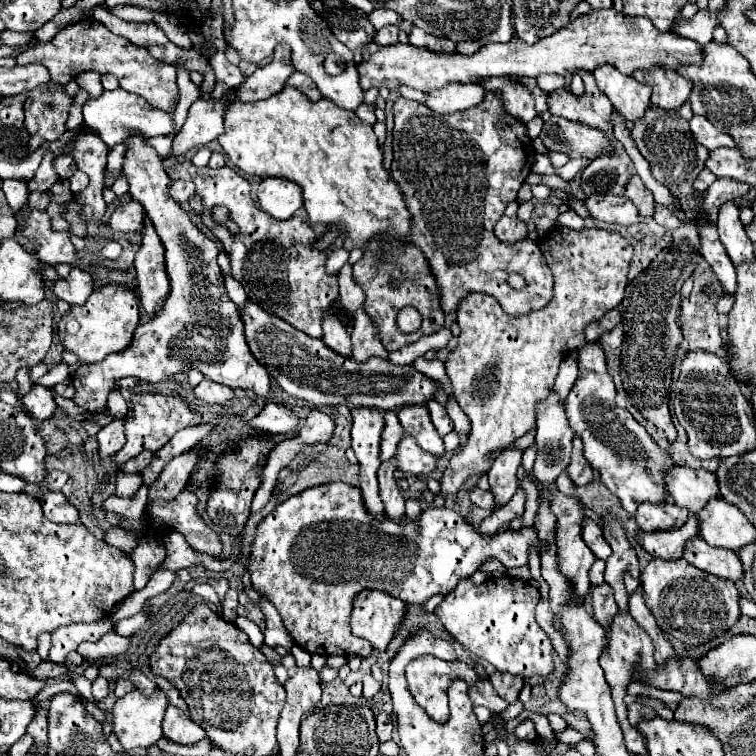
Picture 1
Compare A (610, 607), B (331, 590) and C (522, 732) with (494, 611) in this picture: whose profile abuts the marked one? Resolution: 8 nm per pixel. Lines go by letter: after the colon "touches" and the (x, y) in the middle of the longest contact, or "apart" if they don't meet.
A: apart
B: touches (457, 584)
C: apart

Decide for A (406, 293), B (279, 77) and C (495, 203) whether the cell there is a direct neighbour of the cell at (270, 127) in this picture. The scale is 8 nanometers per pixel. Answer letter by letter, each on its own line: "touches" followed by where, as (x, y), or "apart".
A: touches (369, 240)
B: touches (258, 99)
C: touches (404, 204)

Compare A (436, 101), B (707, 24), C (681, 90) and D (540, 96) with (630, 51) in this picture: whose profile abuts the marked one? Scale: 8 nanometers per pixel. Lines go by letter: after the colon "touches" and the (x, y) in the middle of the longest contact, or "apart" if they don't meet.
A: touches (453, 84)
B: touches (686, 38)
C: touches (652, 67)
D: touches (525, 77)

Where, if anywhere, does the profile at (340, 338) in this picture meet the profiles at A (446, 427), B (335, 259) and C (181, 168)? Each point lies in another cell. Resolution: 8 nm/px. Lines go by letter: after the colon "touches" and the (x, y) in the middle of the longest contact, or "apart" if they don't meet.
A: apart
B: apart
C: touches (323, 320)

